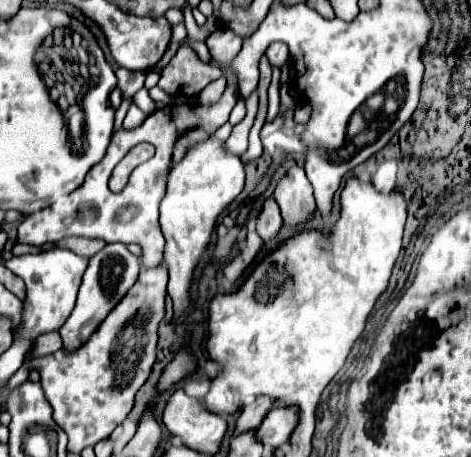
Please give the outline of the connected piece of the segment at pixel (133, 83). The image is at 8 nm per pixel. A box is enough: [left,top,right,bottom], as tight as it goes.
[115,68,145,98]

